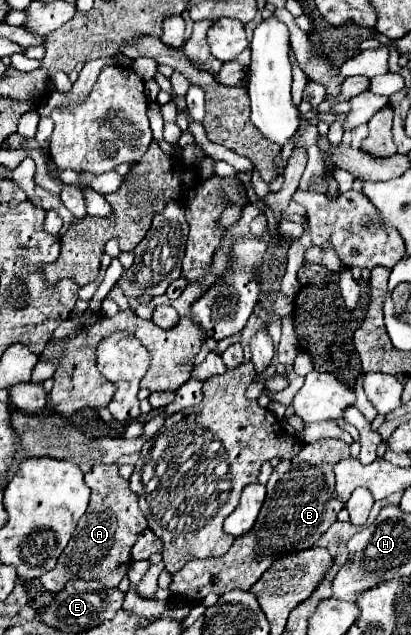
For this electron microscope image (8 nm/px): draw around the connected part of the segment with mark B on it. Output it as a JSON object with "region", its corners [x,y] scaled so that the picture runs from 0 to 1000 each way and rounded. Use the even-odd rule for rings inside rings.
{"region":[[[779,691],[749,698],[701,726],[681,726],[657,757],[652,780],[623,817],[623,827],[589,846],[574,846],[550,874],[521,880],[467,880],[423,902],[414,934],[423,950],[487,950],[506,934],[555,934],[564,928],[608,928],[637,902],[681,877],[764,861],[764,855],[818,820],[837,792],[822,789],[813,770],[813,729],[847,723],[852,704],[827,691]]]}

